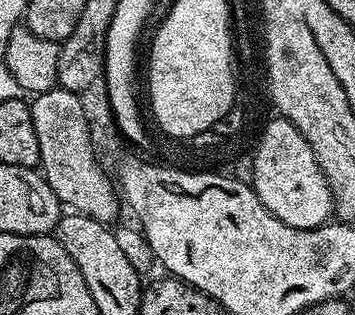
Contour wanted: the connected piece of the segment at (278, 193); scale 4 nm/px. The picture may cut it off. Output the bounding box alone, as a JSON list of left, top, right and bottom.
[250,117,334,230]

